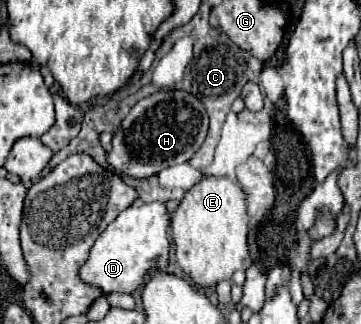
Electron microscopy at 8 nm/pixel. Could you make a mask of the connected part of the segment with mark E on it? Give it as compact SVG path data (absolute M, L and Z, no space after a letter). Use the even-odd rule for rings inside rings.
M223 176L201 180L187 190L181 206L173 212L171 236L179 266L199 288L211 288L221 280L231 280L235 270L247 270L253 262L247 248L247 226L247 196L239 182Z

